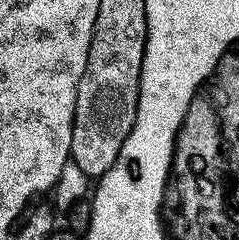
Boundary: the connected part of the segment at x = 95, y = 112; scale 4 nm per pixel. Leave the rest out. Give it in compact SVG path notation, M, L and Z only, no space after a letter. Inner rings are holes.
M92 42L88 64L78 85L70 157L87 178L97 180L108 173L124 140L132 132L138 111L138 89L146 42Z

